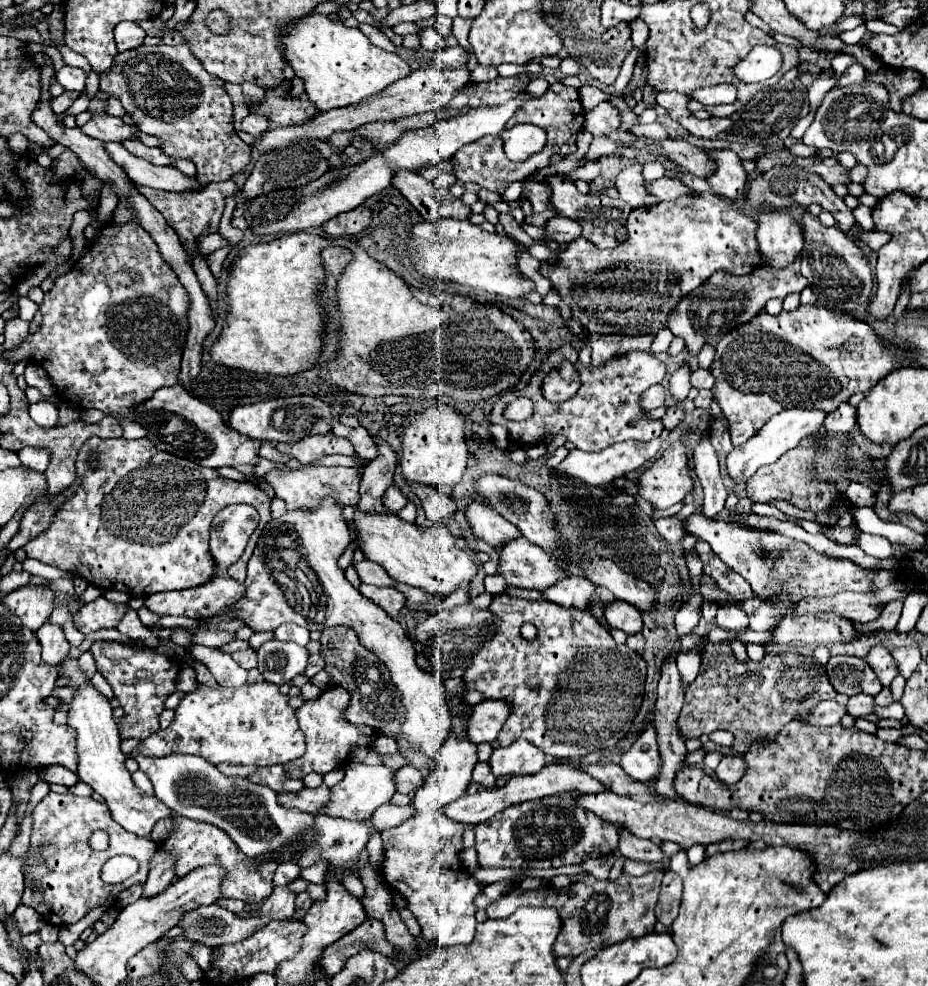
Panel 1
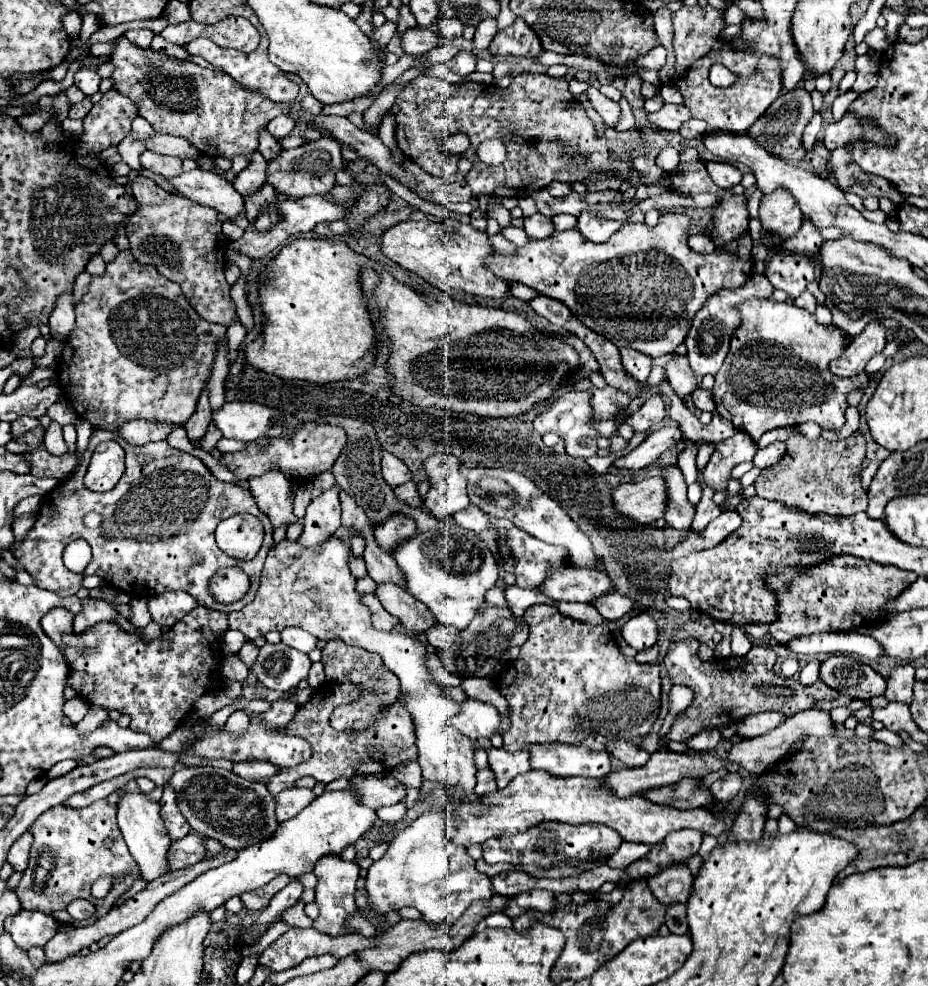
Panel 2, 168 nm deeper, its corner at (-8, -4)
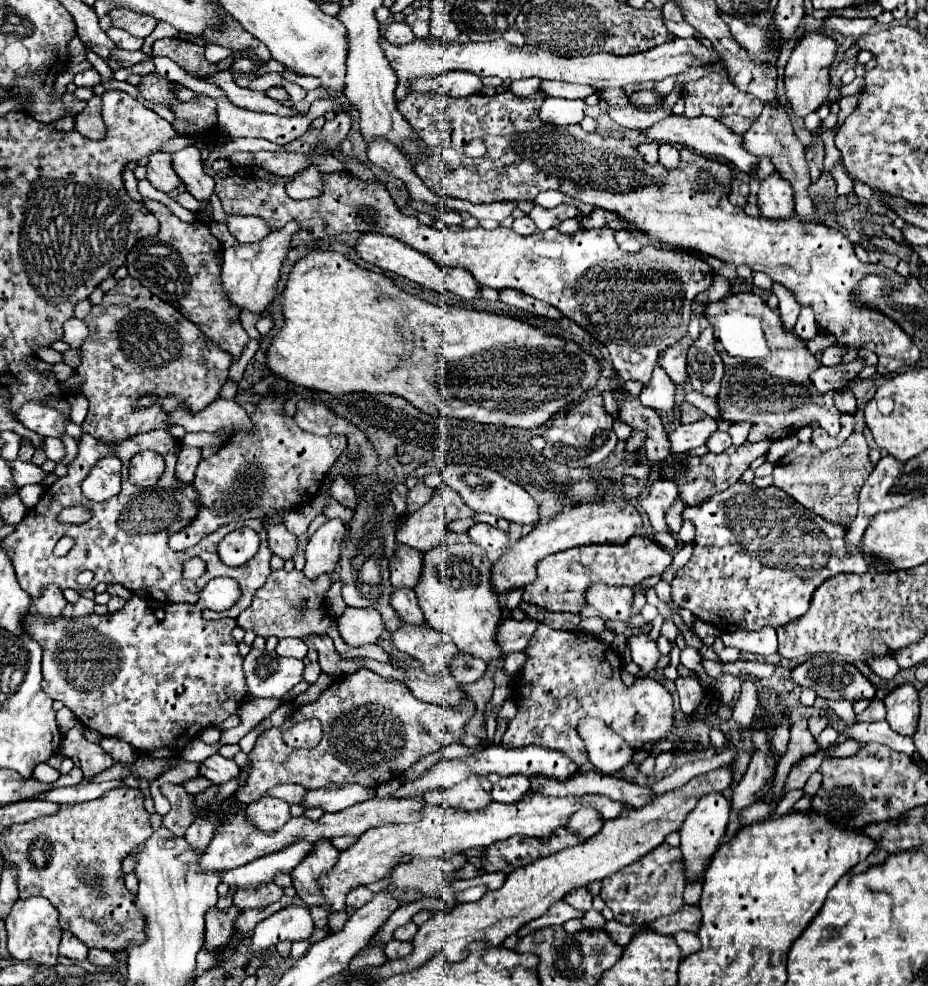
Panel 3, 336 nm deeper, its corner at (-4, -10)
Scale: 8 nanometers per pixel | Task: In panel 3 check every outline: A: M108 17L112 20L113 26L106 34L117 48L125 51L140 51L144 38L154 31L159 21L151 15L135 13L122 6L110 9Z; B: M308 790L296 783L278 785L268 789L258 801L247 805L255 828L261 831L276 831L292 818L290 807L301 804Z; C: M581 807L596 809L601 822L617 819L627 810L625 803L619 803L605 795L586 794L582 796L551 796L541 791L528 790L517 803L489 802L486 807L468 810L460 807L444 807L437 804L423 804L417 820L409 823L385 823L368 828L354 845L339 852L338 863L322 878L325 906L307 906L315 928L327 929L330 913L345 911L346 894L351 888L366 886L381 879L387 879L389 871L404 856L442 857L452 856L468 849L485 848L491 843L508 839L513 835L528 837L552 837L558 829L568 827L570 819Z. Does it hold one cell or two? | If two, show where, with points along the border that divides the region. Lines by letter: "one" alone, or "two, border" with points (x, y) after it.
A: two, border (113, 26), (128, 32), (143, 39)
B: two, border (264, 797), (269, 795), (283, 798), (290, 805)
C: one

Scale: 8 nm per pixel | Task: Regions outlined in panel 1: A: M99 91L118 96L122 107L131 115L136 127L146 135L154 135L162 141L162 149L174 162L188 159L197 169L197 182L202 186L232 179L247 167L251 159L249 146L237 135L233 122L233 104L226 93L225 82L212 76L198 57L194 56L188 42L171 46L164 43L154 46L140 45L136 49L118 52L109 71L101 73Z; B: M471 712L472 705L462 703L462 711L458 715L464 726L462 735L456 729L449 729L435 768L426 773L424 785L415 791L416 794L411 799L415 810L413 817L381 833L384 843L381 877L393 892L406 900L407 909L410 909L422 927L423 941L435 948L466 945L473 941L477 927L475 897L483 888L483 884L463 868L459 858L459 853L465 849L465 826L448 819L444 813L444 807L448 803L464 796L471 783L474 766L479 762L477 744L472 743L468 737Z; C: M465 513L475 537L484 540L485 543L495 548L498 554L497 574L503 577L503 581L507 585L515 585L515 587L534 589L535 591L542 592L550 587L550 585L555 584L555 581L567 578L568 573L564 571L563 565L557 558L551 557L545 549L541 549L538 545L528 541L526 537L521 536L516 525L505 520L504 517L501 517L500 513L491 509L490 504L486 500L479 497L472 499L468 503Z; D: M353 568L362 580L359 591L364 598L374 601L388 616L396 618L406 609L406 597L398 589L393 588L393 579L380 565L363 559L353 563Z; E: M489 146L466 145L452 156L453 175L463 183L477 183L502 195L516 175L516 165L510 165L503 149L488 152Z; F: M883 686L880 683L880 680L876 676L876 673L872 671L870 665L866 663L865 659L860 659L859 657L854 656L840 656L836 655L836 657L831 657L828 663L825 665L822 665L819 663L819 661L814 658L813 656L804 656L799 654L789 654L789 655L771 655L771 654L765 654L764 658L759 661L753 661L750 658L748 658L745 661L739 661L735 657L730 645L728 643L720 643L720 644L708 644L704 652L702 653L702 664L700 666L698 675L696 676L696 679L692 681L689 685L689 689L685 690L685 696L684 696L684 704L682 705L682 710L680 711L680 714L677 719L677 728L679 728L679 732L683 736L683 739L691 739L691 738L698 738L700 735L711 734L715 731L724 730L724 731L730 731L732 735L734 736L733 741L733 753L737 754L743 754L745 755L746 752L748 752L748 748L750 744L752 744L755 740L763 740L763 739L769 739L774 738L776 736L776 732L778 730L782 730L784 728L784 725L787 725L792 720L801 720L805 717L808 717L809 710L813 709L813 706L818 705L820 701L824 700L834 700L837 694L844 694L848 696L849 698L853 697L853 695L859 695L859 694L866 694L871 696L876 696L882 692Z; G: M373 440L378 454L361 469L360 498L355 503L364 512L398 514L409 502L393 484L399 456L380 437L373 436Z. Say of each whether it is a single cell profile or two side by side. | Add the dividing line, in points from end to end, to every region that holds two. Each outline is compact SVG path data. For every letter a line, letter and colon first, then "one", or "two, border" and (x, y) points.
A: one
B: one
C: two, border (521, 536), (516, 536), (495, 548)
D: two, border (362, 584), (370, 583), (392, 586)
E: one
F: two, border (825, 666), (827, 678), (837, 693)
G: two, border (392, 483), (381, 496), (381, 502), (389, 511)

